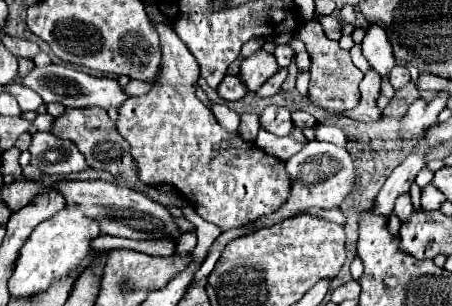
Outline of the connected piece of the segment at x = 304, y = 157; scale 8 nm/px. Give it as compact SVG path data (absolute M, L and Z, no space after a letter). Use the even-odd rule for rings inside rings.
M309 141L303 147L303 151L299 151L287 161L287 171L291 171L291 183L293 183L287 205L283 205L279 213L271 213L271 217L261 217L259 221L249 223L247 227L271 227L275 223L281 223L283 219L295 217L297 213L309 207L323 207L323 209L339 207L353 187L353 161L343 147L337 147L333 143Z

